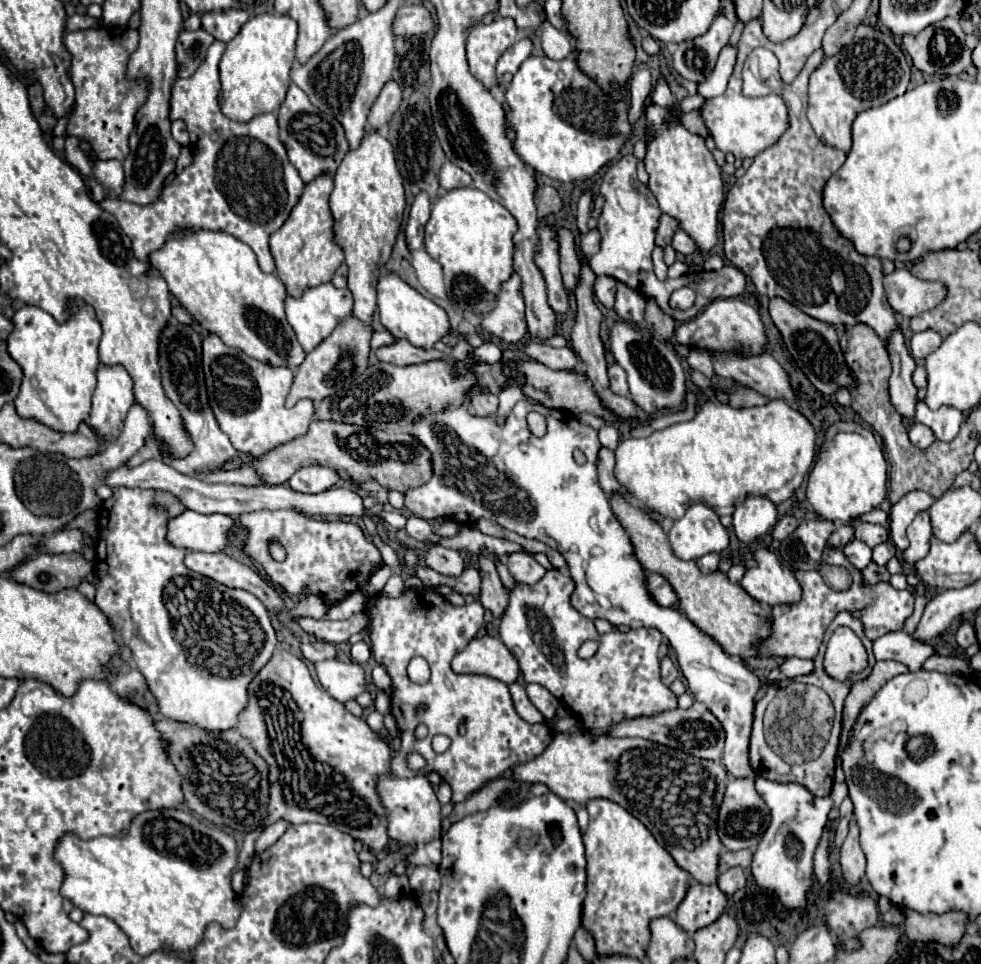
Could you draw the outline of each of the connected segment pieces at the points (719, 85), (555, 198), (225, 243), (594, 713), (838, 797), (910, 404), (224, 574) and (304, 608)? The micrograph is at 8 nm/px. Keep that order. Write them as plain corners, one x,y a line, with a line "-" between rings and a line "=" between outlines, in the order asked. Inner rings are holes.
725,46
719,54
719,60
717,60
713,74
703,84
699,84
699,94
705,98
721,96
727,88
729,78
731,78
735,60
737,60
737,46
=
539,186
535,200
537,200
537,208
539,208
539,218
545,218
551,212
557,212
563,206
559,194
551,186
=
199,230
195,234
185,232
183,238
169,240
161,250
153,252
151,264
167,282
169,292
201,324
201,328
219,336
227,346
239,348
259,362
267,362
271,366
287,366
291,370
295,370
305,360
305,352
285,318
287,290
283,282
275,274
263,274
257,266
253,250
247,244
235,240
231,234
211,230
=
549,570
537,584
517,584
509,594
499,634
519,662
525,682
547,688
593,738
607,736
609,728
625,720
657,716
677,708
677,696
661,682
657,656
663,638
661,632
655,628
637,628
599,636
593,620
571,606
569,596
573,590
575,582
571,576
-
587,640
599,640
601,644
593,658
581,660
577,650
=
845,782
834,783
830,797
833,800
835,807
839,807
841,802
848,796
848,788
=
895,330
889,340
889,358
893,364
893,374
891,374
891,404
895,410
907,420
915,422
915,406
917,406
917,386
913,384
913,370
915,370
915,360
905,348
905,340
901,330
=
187,552
185,566
219,584
225,584
229,588
243,588
243,590
255,594
269,612
287,610
285,600
277,594
277,590
271,584
267,584
257,572
253,572
249,566
243,566
241,562
233,560
225,552
219,552
219,554
=
305,596
297,602
297,606
289,612
293,618
297,616
311,616
311,618
323,618
329,612
329,608
319,600
319,596

